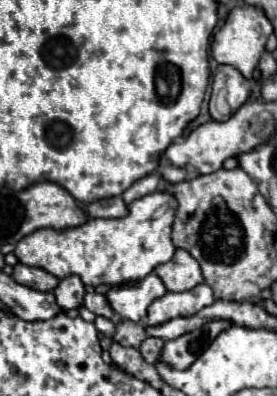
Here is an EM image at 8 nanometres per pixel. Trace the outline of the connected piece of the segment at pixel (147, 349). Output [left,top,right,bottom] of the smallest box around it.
[138,336,164,364]

